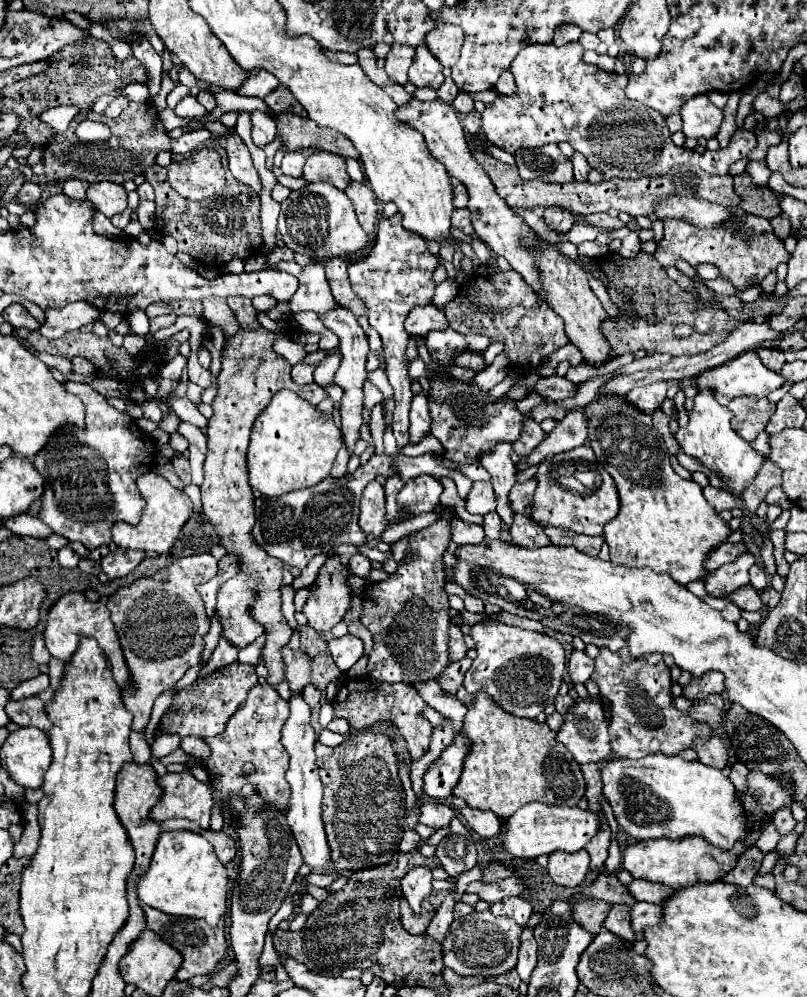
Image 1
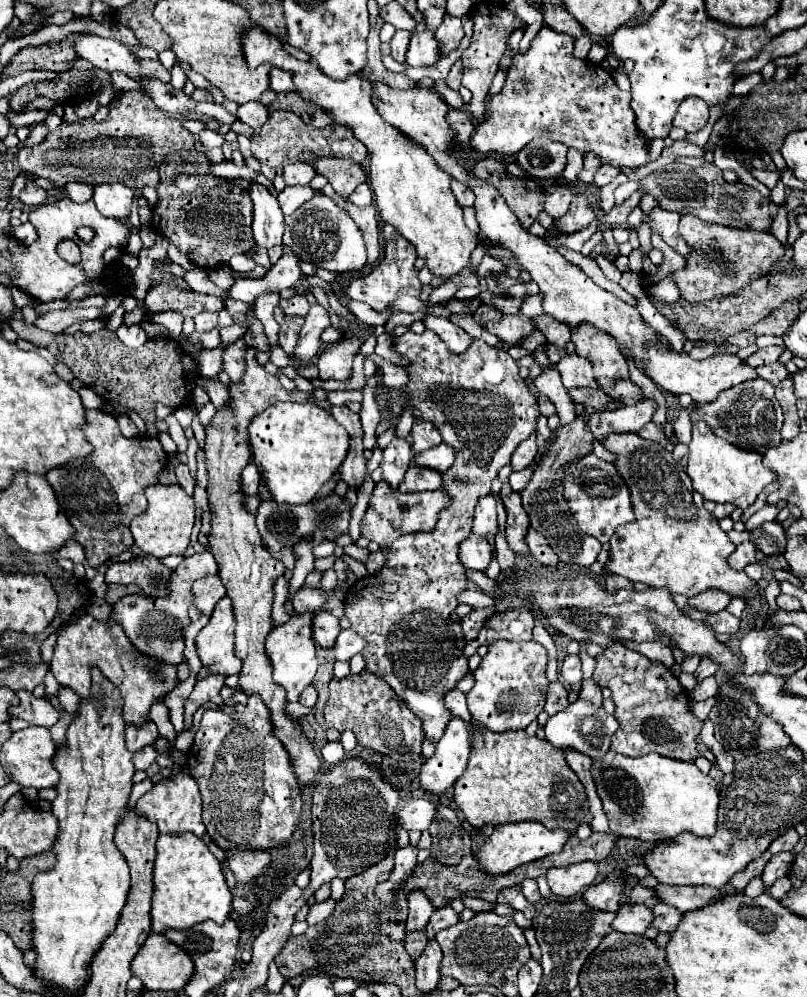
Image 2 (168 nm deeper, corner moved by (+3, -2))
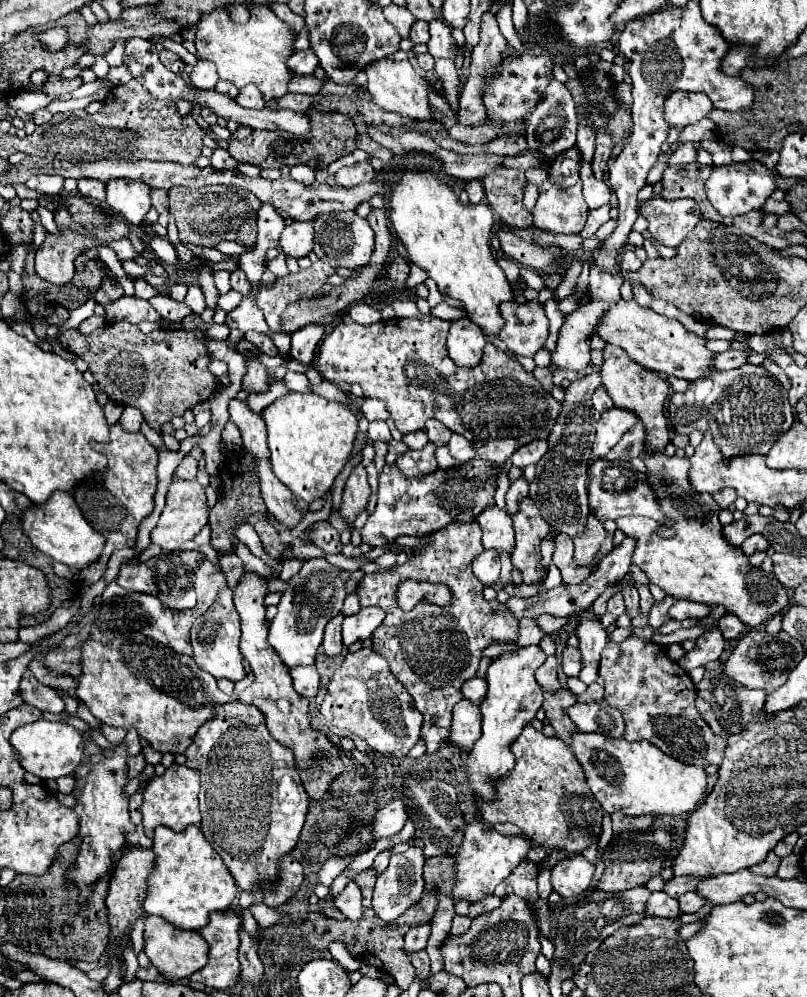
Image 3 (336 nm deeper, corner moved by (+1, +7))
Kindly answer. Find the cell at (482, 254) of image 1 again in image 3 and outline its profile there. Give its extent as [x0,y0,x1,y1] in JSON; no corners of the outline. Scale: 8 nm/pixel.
[497,256,519,282]

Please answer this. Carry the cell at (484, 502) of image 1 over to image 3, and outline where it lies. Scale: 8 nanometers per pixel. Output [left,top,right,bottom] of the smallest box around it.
[477,504,513,552]

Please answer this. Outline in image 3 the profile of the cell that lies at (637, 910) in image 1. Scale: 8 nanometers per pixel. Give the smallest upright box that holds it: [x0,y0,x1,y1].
[679,892,705,914]

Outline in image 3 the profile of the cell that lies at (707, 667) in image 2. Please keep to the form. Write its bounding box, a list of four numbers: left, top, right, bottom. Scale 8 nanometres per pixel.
[679,628,725,672]

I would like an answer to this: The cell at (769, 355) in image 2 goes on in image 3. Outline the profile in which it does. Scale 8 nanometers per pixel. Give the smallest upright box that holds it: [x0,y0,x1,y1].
[715,350,749,370]

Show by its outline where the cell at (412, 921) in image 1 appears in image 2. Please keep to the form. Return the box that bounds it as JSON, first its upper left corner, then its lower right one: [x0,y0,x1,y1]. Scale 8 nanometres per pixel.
[405,931,427,959]

